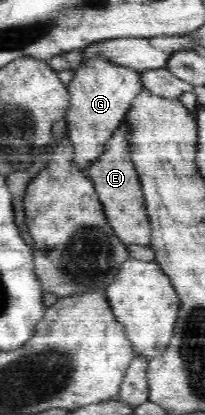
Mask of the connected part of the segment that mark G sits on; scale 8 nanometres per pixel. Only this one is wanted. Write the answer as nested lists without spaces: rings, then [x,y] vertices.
[[[94,56],[76,67],[74,79],[67,85],[71,94],[66,117],[68,138],[74,143],[74,166],[86,170],[104,151],[109,137],[124,123],[134,99],[144,91],[142,71],[112,62],[106,56]]]

